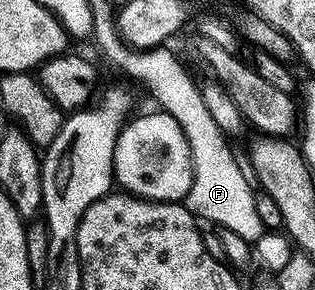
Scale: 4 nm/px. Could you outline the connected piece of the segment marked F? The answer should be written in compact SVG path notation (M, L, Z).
M96 23L94 33L104 52L129 76L135 80L144 80L151 87L160 109L181 124L185 130L185 138L191 143L191 153L195 163L195 181L191 192L187 195L185 207L200 221L215 224L216 229L233 230L238 237L255 246L263 237L265 229L261 218L257 215L256 189L245 182L244 175L236 160L236 153L231 152L232 141L213 122L209 110L203 101L203 89L189 73L183 69L183 64L167 49L160 46L150 50L132 50L125 46L116 25Z

